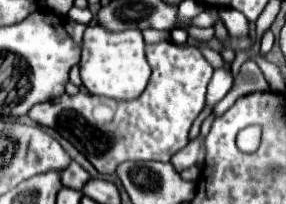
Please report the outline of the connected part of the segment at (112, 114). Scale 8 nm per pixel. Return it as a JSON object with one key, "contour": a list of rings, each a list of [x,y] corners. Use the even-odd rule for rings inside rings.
{"contour":[[[170,40],[146,44],[146,58],[152,76],[140,98],[116,102],[84,92],[74,96],[62,94],[32,106],[28,116],[42,126],[58,130],[60,136],[74,144],[100,174],[114,174],[116,166],[126,160],[170,162],[172,154],[188,144],[190,126],[204,108],[212,66],[196,46],[178,46]]]}

